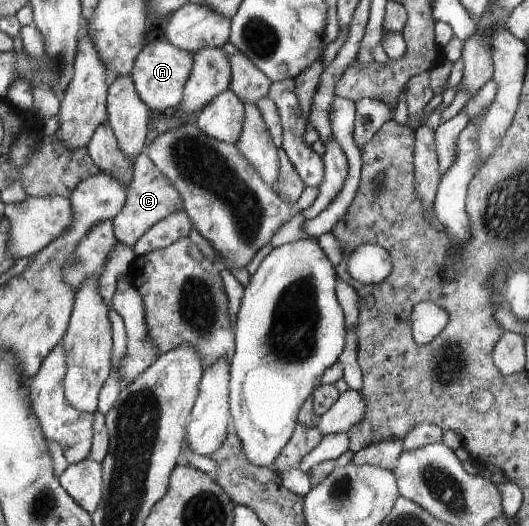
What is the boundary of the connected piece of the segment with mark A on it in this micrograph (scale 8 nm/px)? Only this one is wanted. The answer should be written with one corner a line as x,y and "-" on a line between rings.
153,40
153,42
149,42
149,44
143,46
141,52
137,55
133,70
130,73
133,86
135,86
135,90
137,91
137,96
147,104
149,110
156,112
165,112
167,110
169,112
169,110
177,108
183,96
184,83
187,82
187,78
191,74
191,66
193,66
192,52
185,52
184,50
178,49
169,41

